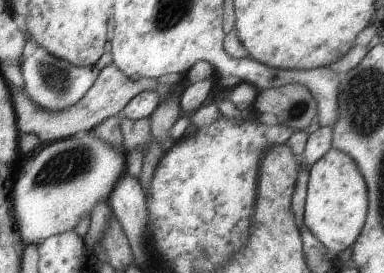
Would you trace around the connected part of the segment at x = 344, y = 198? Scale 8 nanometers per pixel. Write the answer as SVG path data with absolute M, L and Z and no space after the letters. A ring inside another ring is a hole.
M331 148L310 166L304 222L329 250L341 252L357 240L364 228L365 216L368 216L368 204L368 184L349 154Z

